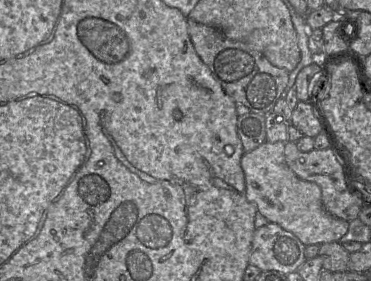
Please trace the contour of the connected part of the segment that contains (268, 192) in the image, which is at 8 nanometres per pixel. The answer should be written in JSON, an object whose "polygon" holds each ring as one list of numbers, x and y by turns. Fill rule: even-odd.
{"polygon":[[266,141,243,154,240,164,245,177,247,199,256,204,258,212,269,222,291,232,305,246,340,242,349,230,349,222,332,216,324,209,320,187,297,177,286,164,284,147,284,142]]}

